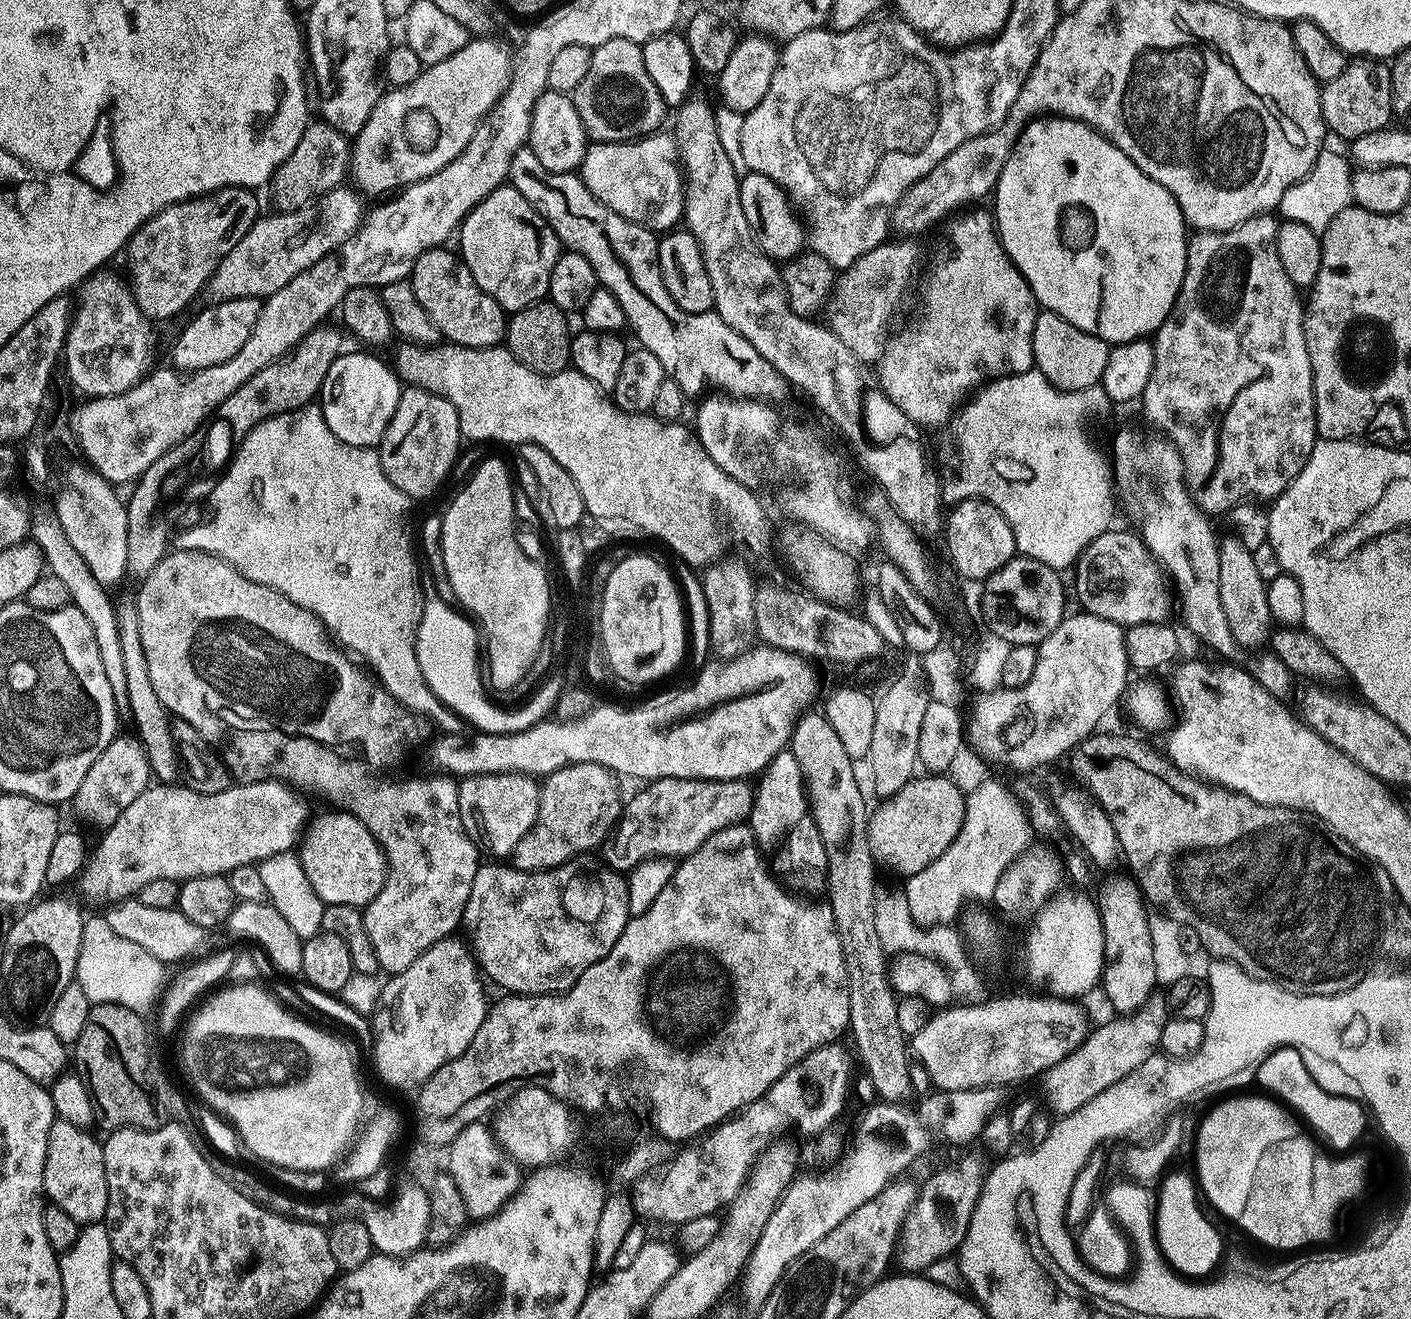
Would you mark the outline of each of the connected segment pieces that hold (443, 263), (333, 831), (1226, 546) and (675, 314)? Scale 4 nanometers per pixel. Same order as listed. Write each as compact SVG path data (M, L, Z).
M444 246L431 248L412 263L410 283L418 302L422 302L426 314L430 314L430 318L434 318L434 326L438 326L441 337L447 343L461 344L467 348L497 347L506 336L504 309L500 307L498 302L494 302L494 298L490 298L490 294L486 294L486 290L482 290L482 286L478 286L478 282L474 282L474 274L470 274L470 270L459 255L455 251L447 252L448 250Z
M347 810L324 812L305 827L298 845L298 855L312 892L325 904L363 909L379 894L388 877L388 862L379 842L362 826L357 816Z
M1233 534L1219 541L1218 554L1218 594L1222 598L1222 610L1226 614L1226 626L1240 645L1248 647L1269 639L1273 625L1268 605L1268 586L1254 566L1252 552L1239 535Z
M525 146L518 150L514 162L510 162L508 180L511 187L516 188L518 194L522 194L522 198L526 198L526 202L530 202L536 213L552 227L561 245L569 252L582 254L582 258L586 258L590 266L594 266L599 287L610 290L610 294L618 298L618 306L622 306L627 327L630 332L632 328L636 335L635 343L656 355L658 362L662 362L665 377L681 386L686 396L694 398L698 393L701 395L707 385L716 384L720 387L717 389L729 395L770 398L768 396L783 386L783 377L778 375L774 366L770 366L770 362L766 362L766 358L762 358L762 354L758 354L758 350L754 350L754 346L750 346L750 342L746 342L742 334L726 326L726 322L722 322L716 311L687 312L678 306L678 302L674 302L674 298L670 298L660 273L660 241L657 233L622 218L622 214L598 202L576 172L546 170L546 166L542 166L542 162L534 158L532 149Z

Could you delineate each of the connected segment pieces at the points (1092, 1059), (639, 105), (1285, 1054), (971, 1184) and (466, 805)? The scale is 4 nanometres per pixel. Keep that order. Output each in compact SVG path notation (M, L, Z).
M1153 994L1137 1012L1112 1018L1116 1020L1100 1024L1097 1028L1095 1025L1069 1056L1062 1058L1062 1062L1049 1068L1043 1075L1042 1082L1051 1111L1060 1118L1070 1115L1074 1110L1086 1106L1090 1098L1098 1098L1102 1090L1114 1086L1116 1082L1122 1082L1122 1078L1138 1070L1142 1062L1153 1059L1162 1038L1162 1026L1166 1026L1169 1018L1163 995Z
M614 38L592 49L590 66L570 95L592 142L639 140L663 125L660 123L664 120L666 105L654 82L650 82L650 74L646 74L642 47L626 38Z
M1287 1046L1275 1048L1257 1068L1255 1083L1261 1084L1265 1088L1261 1088L1265 1093L1271 1094L1277 1101L1287 1105L1303 1123L1305 1120L1332 1147L1329 1149L1355 1149L1352 1147L1355 1146L1356 1139L1363 1134L1368 1120L1370 1124L1369 1113L1360 1101L1334 1094L1325 1085L1317 1082L1297 1048Z
M964 1156L956 1168L940 1168L919 1187L916 1205L898 1245L898 1264L908 1274L920 1274L930 1262L952 1256L970 1230L970 1218L984 1185L986 1164L976 1156Z
M520 772L465 776L458 784L458 806L462 826L481 853L508 858L538 818L540 784L537 777L523 776Z

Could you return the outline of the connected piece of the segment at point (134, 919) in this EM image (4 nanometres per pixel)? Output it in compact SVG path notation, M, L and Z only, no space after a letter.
M125 898L119 902L113 903L109 912L103 913L104 921L118 934L118 938L126 938L130 942L135 942L146 950L146 954L154 954L166 966L172 966L179 960L195 957L195 952L199 950L200 943L206 936L205 929L190 922L186 914L182 914L180 909L167 908L166 910L154 910L154 906L142 906L138 898Z

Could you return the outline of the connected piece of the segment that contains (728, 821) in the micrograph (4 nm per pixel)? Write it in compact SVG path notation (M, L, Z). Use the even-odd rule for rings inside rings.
M662 778L649 780L641 792L632 796L632 801L625 803L618 827L611 837L612 848L605 847L603 863L612 871L627 874L642 862L657 858L683 858L694 854L706 838L718 830L729 828L731 824L745 823L752 809L753 785L748 780L687 780L686 778Z

